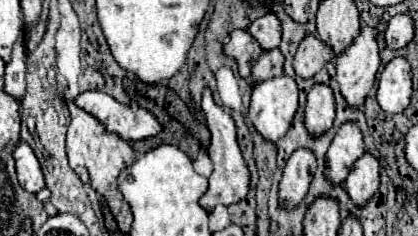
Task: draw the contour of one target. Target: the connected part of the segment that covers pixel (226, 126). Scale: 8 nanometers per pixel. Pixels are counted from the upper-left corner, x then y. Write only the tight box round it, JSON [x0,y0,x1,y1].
[199,87,249,211]

